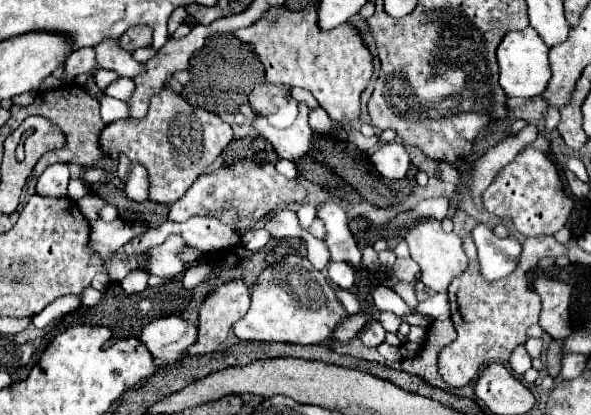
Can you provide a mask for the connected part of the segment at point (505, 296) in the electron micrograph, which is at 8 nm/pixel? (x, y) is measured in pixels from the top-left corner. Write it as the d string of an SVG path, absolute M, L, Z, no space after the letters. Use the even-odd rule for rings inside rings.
M471 236L463 238L463 248L469 256L469 266L449 284L451 320L455 324L457 338L441 350L437 366L441 378L451 388L463 388L475 382L481 368L489 362L507 362L511 350L527 340L525 332L531 324L537 324L541 312L541 298L537 292L531 290L527 272L531 272L543 256L565 254L565 246L561 246L553 236L529 238L523 242L523 254L517 270L503 280L487 282L479 272L477 252Z

